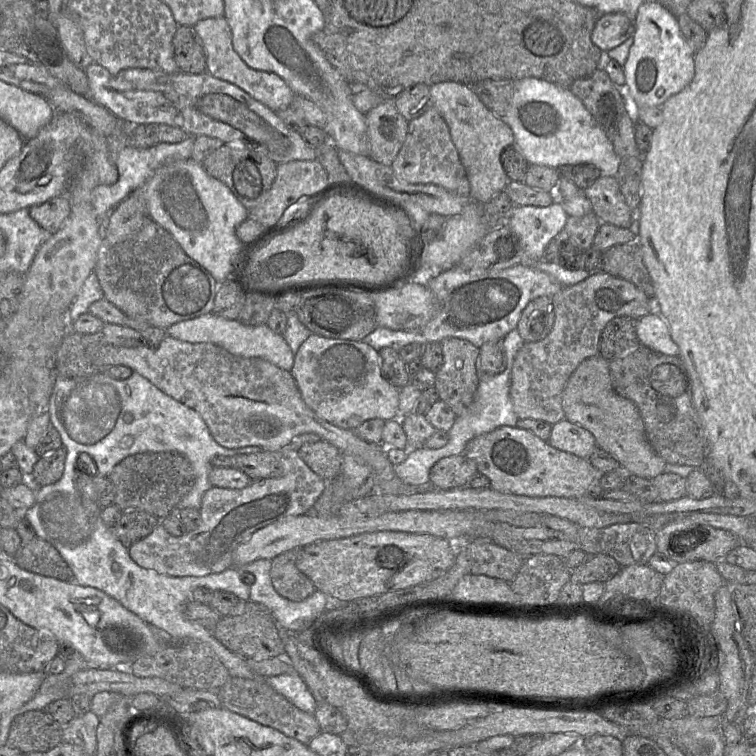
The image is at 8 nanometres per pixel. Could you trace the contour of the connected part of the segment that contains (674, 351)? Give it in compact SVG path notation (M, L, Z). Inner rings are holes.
M648 314L637 322L637 335L641 345L661 354L679 356L678 345L672 340L666 321L656 314Z

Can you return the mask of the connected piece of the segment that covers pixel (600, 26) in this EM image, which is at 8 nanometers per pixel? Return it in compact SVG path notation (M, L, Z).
M613 12L602 14L592 31L592 42L602 51L619 46L634 34L634 23L625 14Z

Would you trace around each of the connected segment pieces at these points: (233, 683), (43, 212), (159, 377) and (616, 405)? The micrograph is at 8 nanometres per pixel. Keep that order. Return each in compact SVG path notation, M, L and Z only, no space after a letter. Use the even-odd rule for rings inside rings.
M231 677L217 690L217 695L222 706L262 725L274 728L302 744L308 745L310 741L321 732L314 714L309 714L298 709L284 696L269 686L265 678L266 677L255 677L246 679Z
M67 196L54 197L43 204L28 209L30 217L51 234L57 232L71 212L71 201Z
M166 335L161 343L151 348L146 345L127 348L114 345L89 345L87 356L99 367L124 365L137 372L162 392L195 410L205 421L213 439L229 449L258 446L262 451L275 452L290 445L292 438L303 433L315 433L342 453L361 459L373 472L375 492L383 495L412 495L420 489L405 484L395 473L382 443L370 443L360 438L354 430L343 429L320 418L307 406L301 397L295 379L290 371L283 370L271 362L257 357L239 357L210 342L190 343Z
M590 357L577 367L563 391L562 407L565 418L590 431L597 446L615 457L624 473L652 480L664 472L666 462L648 442L637 406L614 390L610 361L604 357Z

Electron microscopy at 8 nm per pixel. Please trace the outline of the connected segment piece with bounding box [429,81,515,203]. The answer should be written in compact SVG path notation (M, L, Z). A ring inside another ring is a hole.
M455 81L436 83L429 87L432 106L447 123L451 139L470 183L470 197L479 203L489 202L495 195L505 191L510 181L502 162L502 152L515 144L512 129L490 111L469 85Z

